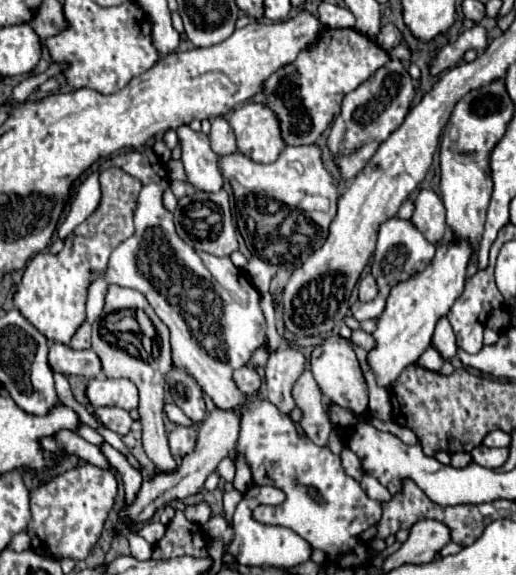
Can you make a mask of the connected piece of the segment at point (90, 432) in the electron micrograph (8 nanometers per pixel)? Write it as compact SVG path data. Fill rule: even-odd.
M81 425L81 429L75 429L75 431L77 431L77 435L81 435L85 441L89 441L93 445L101 445L103 443L103 437L95 429L91 429L89 425Z

